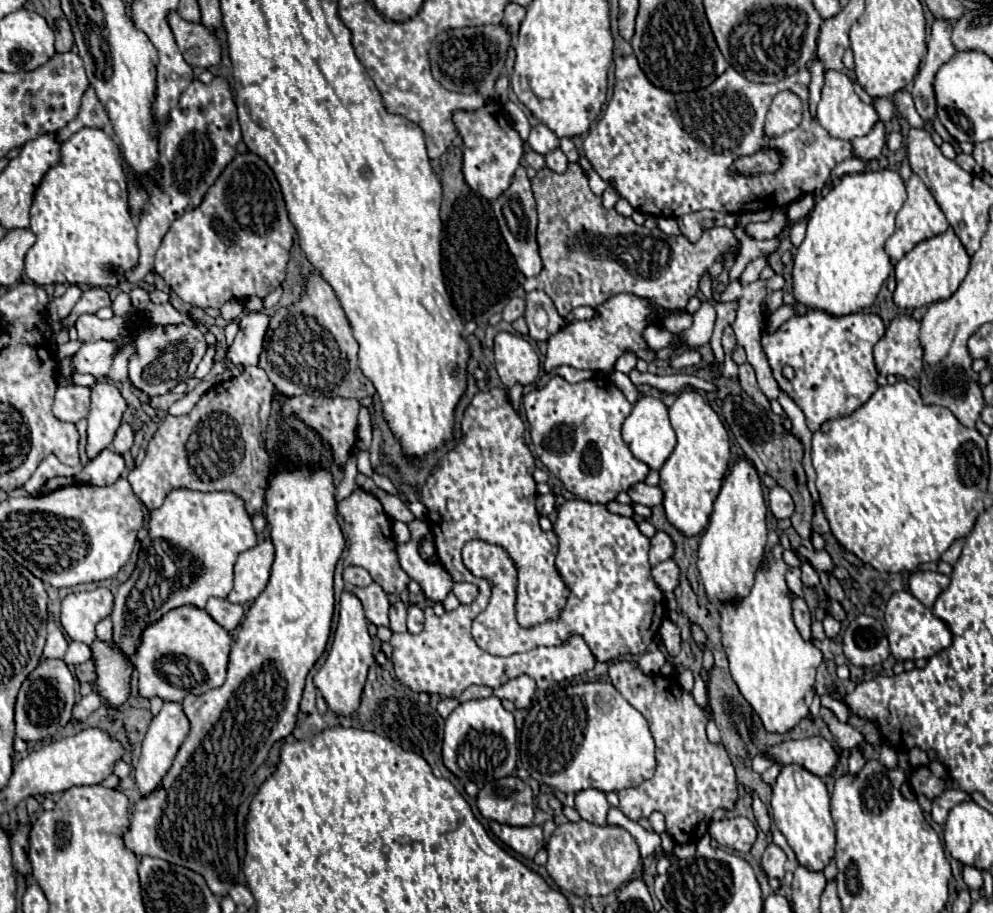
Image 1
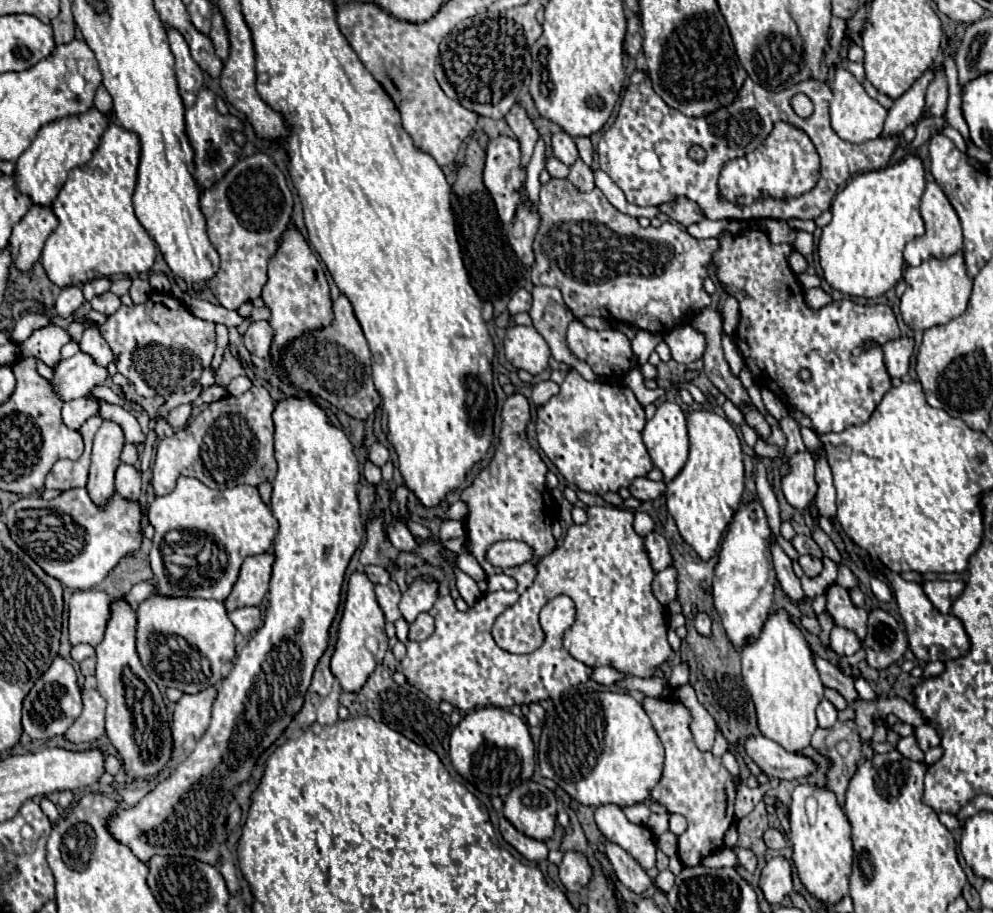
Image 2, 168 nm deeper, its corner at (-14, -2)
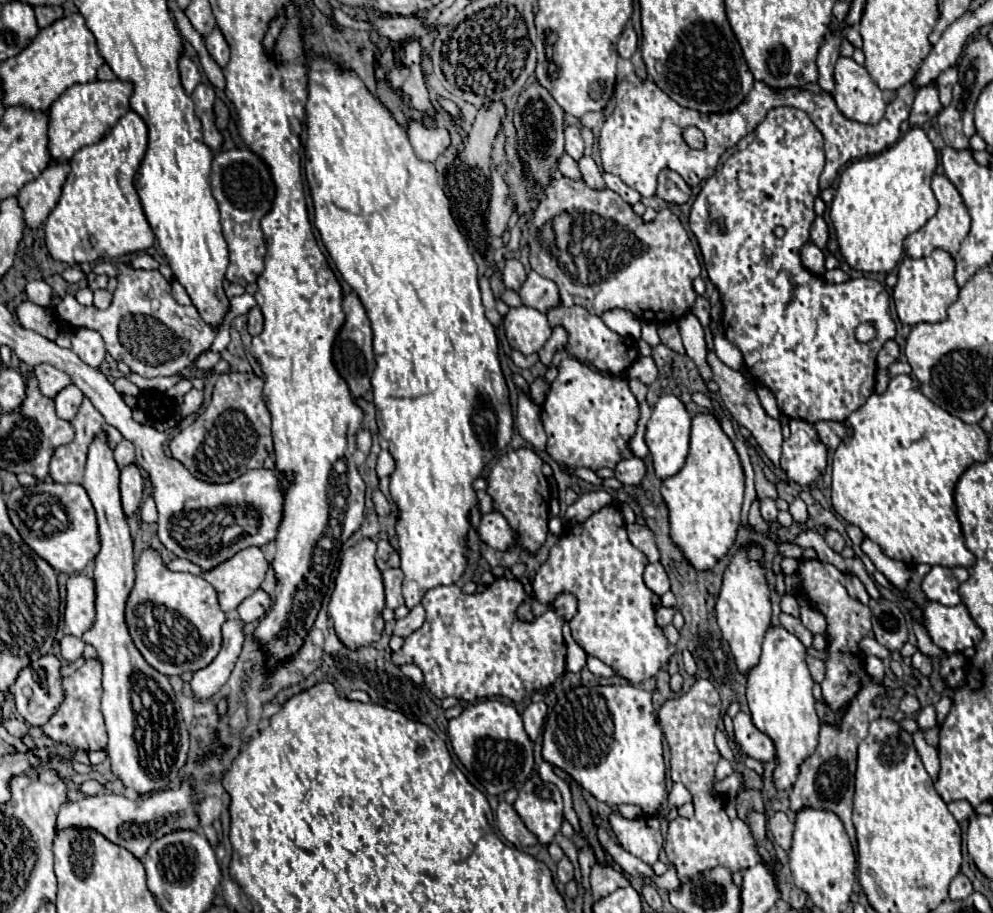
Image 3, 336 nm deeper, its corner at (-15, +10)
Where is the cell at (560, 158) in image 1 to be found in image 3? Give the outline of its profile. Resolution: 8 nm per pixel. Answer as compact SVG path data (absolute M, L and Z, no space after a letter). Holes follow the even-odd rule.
M583 156L579 160L579 168L581 168L581 174L583 174L583 180L587 186L595 188L595 190L605 190L605 182L603 182L603 176L597 168L597 164L593 162L591 156Z

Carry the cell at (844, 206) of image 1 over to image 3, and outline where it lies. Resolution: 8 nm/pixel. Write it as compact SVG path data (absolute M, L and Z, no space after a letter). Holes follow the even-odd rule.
M913 126L881 154L851 162L837 184L831 222L847 264L861 272L891 272L903 256L903 240L919 230L939 208L931 190L937 152L925 130Z

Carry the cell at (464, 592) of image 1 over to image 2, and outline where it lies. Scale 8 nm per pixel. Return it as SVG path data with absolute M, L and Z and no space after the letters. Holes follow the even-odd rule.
M506 574L488 576L486 582L488 582L488 590L486 590L486 594L498 592L498 590L516 590L516 580L510 578L510 576L506 576Z

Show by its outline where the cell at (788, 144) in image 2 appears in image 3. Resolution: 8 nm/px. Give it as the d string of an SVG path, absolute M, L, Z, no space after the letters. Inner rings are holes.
M773 108L767 118L743 140L739 140L737 146L733 146L731 150L727 150L721 160L719 166L715 168L715 174L703 184L699 196L693 202L691 208L691 218L689 218L689 228L695 234L701 254L703 254L703 262L709 274L709 280L717 286L719 296L721 296L721 304L723 304L723 330L725 336L731 344L735 344L741 354L743 354L743 362L747 366L747 370L751 372L751 376L755 378L755 382L759 382L761 386L769 388L777 400L779 410L787 416L787 418L799 418L805 422L821 422L821 420L839 420L843 422L851 412L855 412L859 406L863 406L863 402L873 394L873 386L875 386L875 358L879 354L879 350L883 348L883 344L891 338L895 338L895 322L891 318L889 312L889 294L885 292L885 288L871 278L853 278L847 280L843 284L829 284L823 276L819 274L811 274L803 262L801 262L801 248L805 244L809 244L809 230L811 224L815 220L815 210L813 210L813 202L819 196L819 174L823 172L825 166L825 152L823 152L823 136L821 132L815 128L815 124L811 122L811 118L797 108ZM861 322L869 322L875 326L877 336L871 342L859 342L855 338L855 328Z

